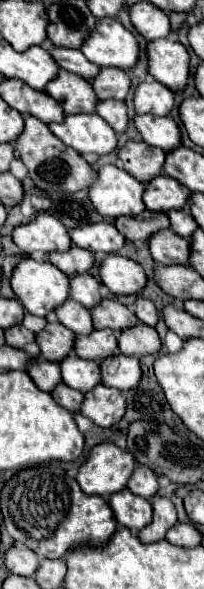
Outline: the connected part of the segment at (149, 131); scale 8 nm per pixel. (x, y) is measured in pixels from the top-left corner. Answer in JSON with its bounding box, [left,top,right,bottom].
[135,116,181,152]

